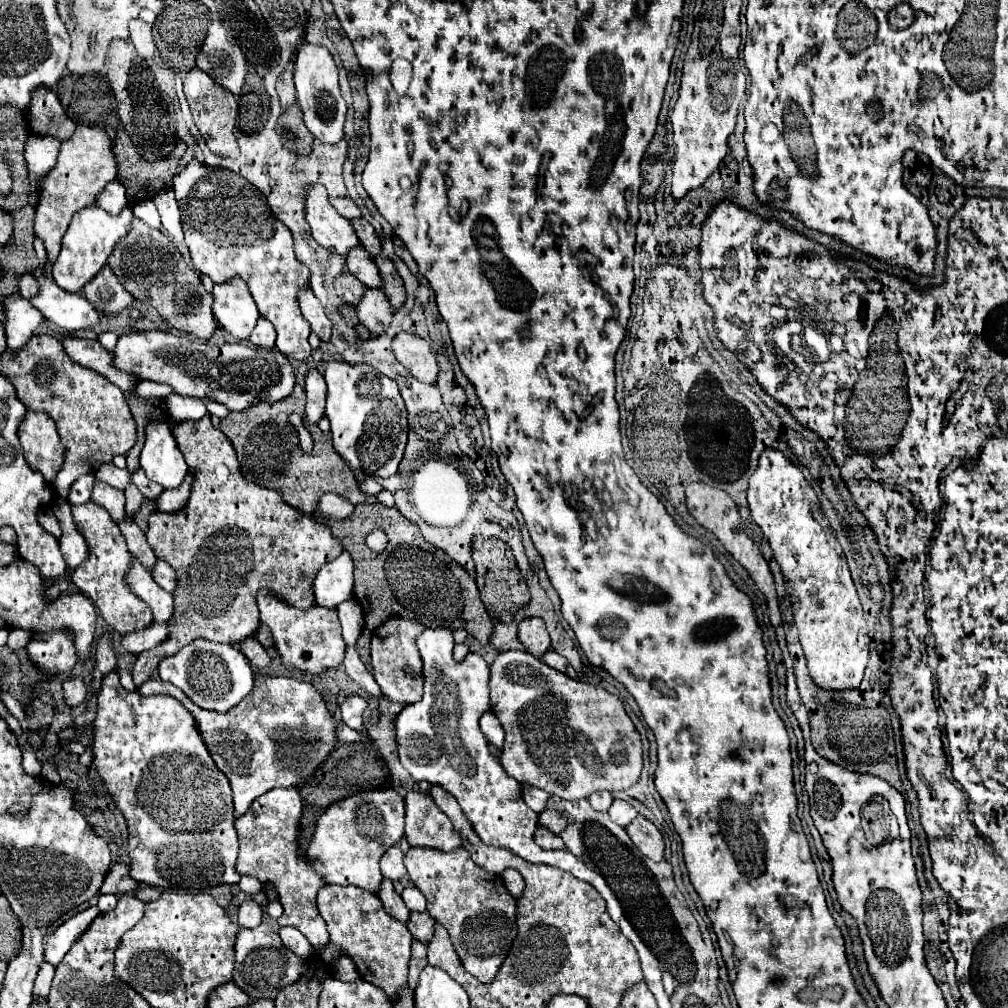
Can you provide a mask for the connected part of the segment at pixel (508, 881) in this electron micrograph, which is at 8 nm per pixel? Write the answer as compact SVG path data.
M505 869L505 871L501 873L501 877L503 877L503 881L505 881L505 885L507 885L507 889L509 889L509 893L511 893L513 897L519 897L519 895L523 893L525 883L523 883L523 877L521 877L519 871L515 871L515 869Z

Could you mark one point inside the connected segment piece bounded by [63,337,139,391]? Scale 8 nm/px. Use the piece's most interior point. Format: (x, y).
(90, 354)

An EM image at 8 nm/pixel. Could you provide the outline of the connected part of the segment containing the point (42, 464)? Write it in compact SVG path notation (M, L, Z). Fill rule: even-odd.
M27 411L25 419L19 425L19 439L21 439L23 451L25 451L25 459L29 461L29 465L33 469L41 471L45 475L45 479L51 483L55 479L57 471L61 469L63 453L65 453L65 449L61 445L61 439L59 439L59 433L57 433L57 427L55 427L55 421L47 413Z

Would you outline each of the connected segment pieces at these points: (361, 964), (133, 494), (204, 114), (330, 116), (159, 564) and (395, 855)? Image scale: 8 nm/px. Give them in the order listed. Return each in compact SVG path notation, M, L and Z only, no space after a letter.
M325 885L319 889L317 907L329 931L329 943L317 949L321 961L333 963L341 955L351 957L361 979L373 983L375 987L381 987L389 1001L395 1003L399 991L407 987L407 965L413 941L407 927L383 909L383 903L375 893L369 893L361 887Z
M133 483L127 485L125 495L127 495L127 505L125 505L125 509L127 509L127 517L133 517L133 513L137 513L137 509L141 507L141 503L143 503L145 497L141 495L141 491L139 491Z
M199 69L189 71L189 75L185 75L185 97L187 103L191 107L193 113L193 121L201 133L201 137L205 139L207 147L211 149L213 155L219 157L229 157L229 159L237 159L240 155L239 145L237 143L236 122L239 113L238 100L235 99L233 93L229 93L227 89L223 89L219 83L215 83L213 79L209 79L209 75L205 75Z
M301 43L297 47L293 81L295 81L297 103L303 111L303 121L315 139L319 139L321 143L331 143L331 145L339 143L345 137L343 125L345 125L347 105L339 93L337 73L339 73L337 65L325 47L311 45L311 43Z
M157 559L155 561L155 567L153 567L153 579L165 589L165 591L173 591L175 589L175 571L169 563L165 563L163 559Z
M399 843L389 847L389 851L385 851L385 855L381 857L381 873L391 881L405 879L407 869L403 865L403 851L399 849Z

